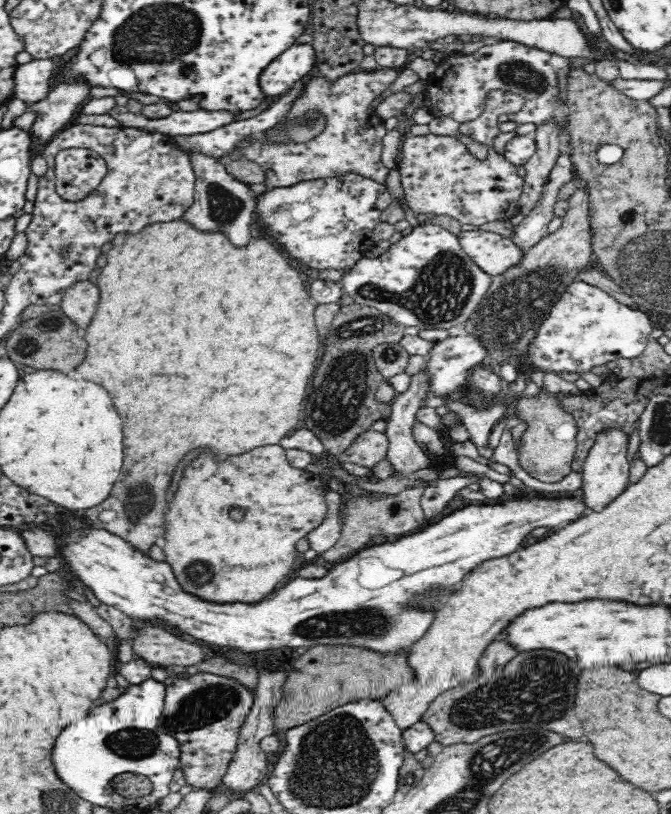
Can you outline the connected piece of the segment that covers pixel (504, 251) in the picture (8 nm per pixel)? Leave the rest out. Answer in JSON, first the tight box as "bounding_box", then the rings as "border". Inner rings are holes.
{"bounding_box":[457,228,523,274],"border":[[[479,228],[460,231],[457,237],[466,256],[486,274],[502,274],[522,260],[523,252],[514,245],[510,237]]]}

